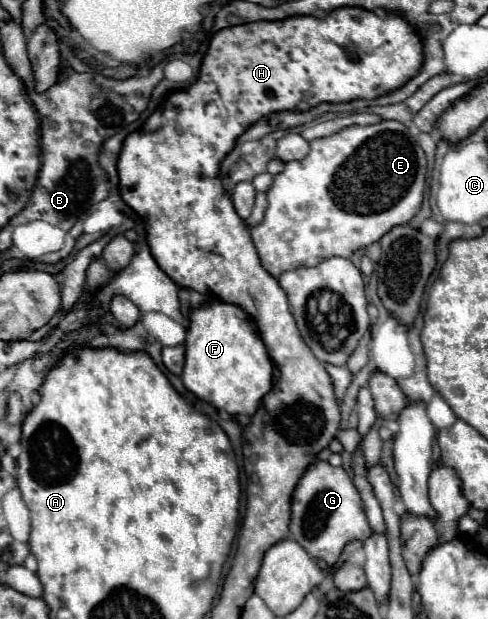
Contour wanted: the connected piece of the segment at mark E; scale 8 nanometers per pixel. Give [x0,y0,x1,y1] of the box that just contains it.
[250,121,426,277]

